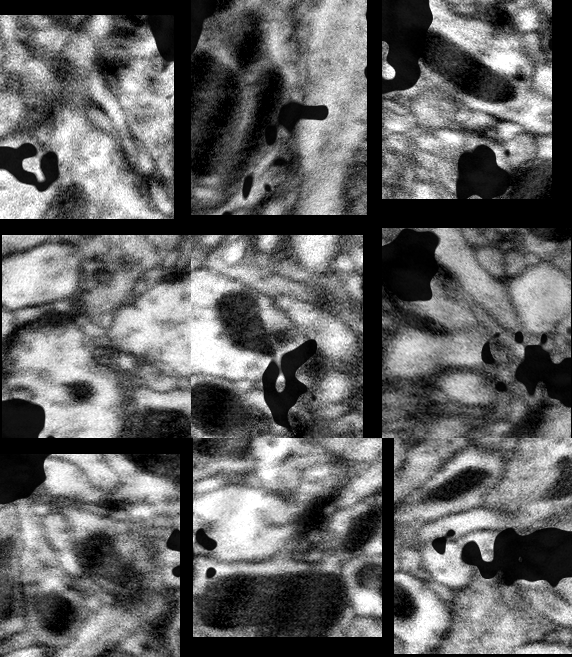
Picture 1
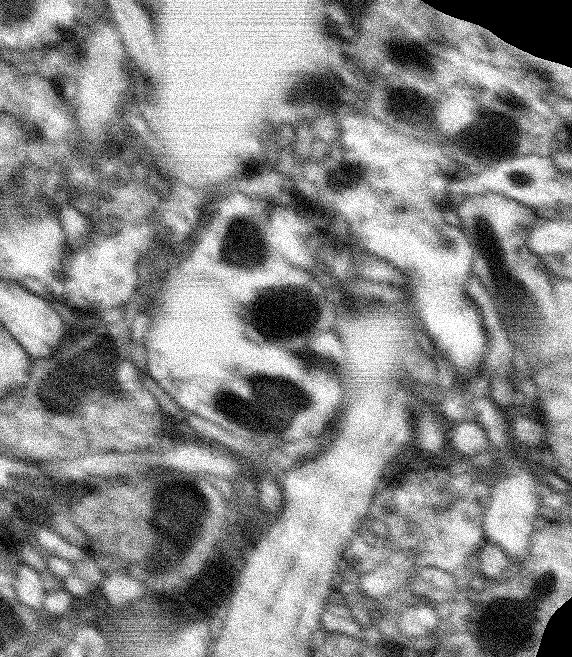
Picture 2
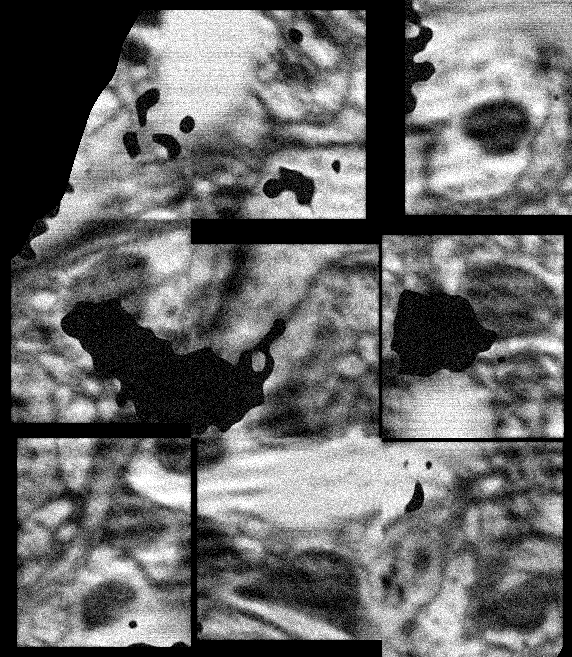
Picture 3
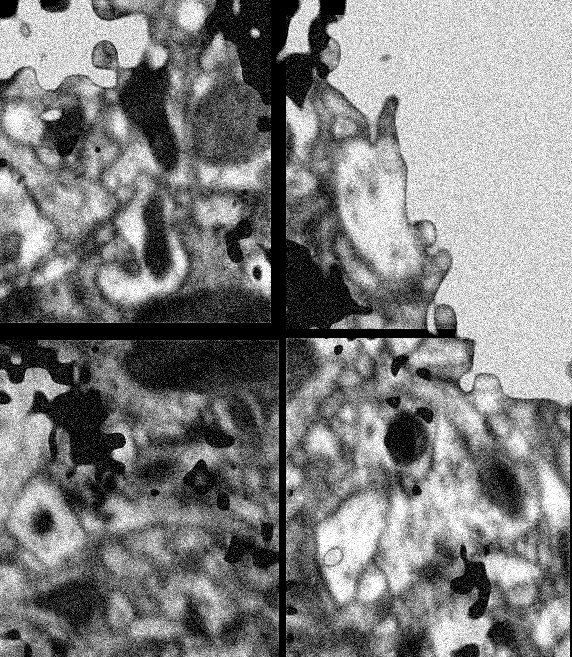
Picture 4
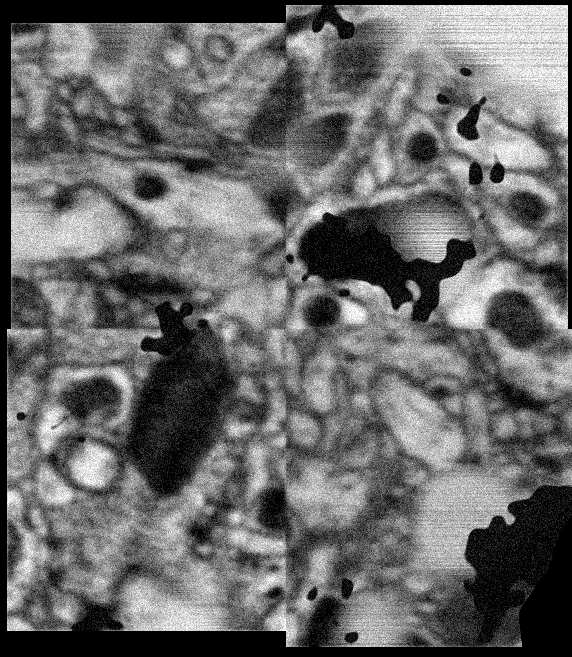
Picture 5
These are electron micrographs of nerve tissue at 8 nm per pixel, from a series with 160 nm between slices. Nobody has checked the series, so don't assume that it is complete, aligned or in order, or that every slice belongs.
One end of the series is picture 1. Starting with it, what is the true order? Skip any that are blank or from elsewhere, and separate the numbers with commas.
1, 2, 3, 4, 5

